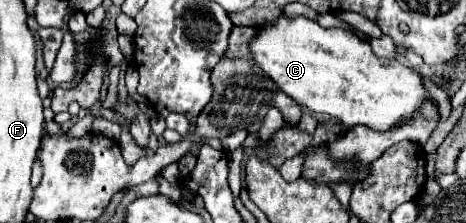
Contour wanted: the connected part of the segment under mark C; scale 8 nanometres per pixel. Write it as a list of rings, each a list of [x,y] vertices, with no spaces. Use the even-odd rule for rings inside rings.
[[[280,17],[276,25],[262,27],[250,41],[258,67],[302,107],[338,119],[346,127],[366,125],[374,131],[390,131],[414,119],[424,101],[438,107],[426,91],[424,77],[402,59],[382,59],[358,35],[344,29],[324,29],[306,17]]]

